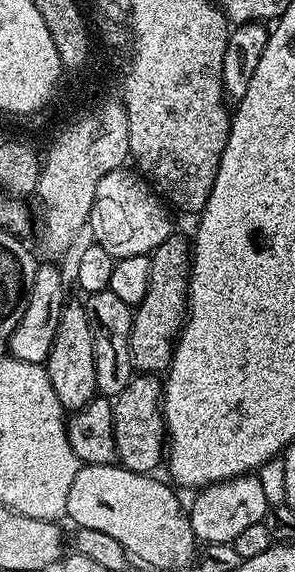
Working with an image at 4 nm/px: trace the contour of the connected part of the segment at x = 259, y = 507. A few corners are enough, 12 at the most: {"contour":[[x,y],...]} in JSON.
{"contour":[[255,474],[195,492],[197,540],[231,543],[264,522],[270,500]]}

